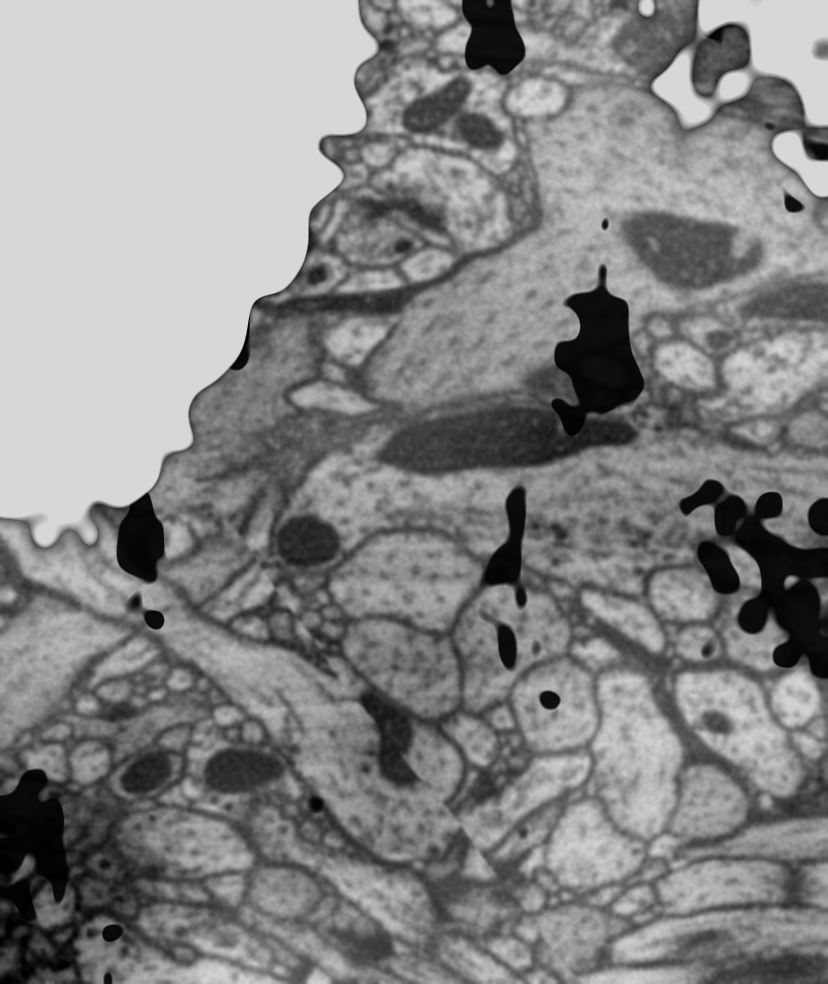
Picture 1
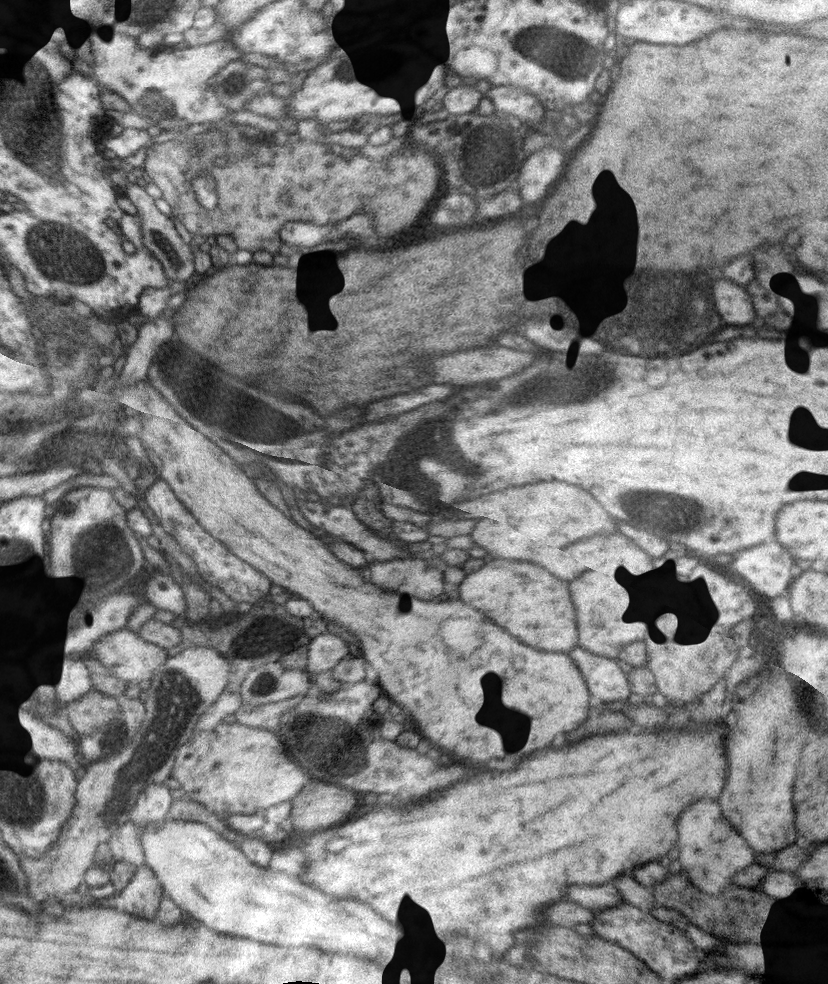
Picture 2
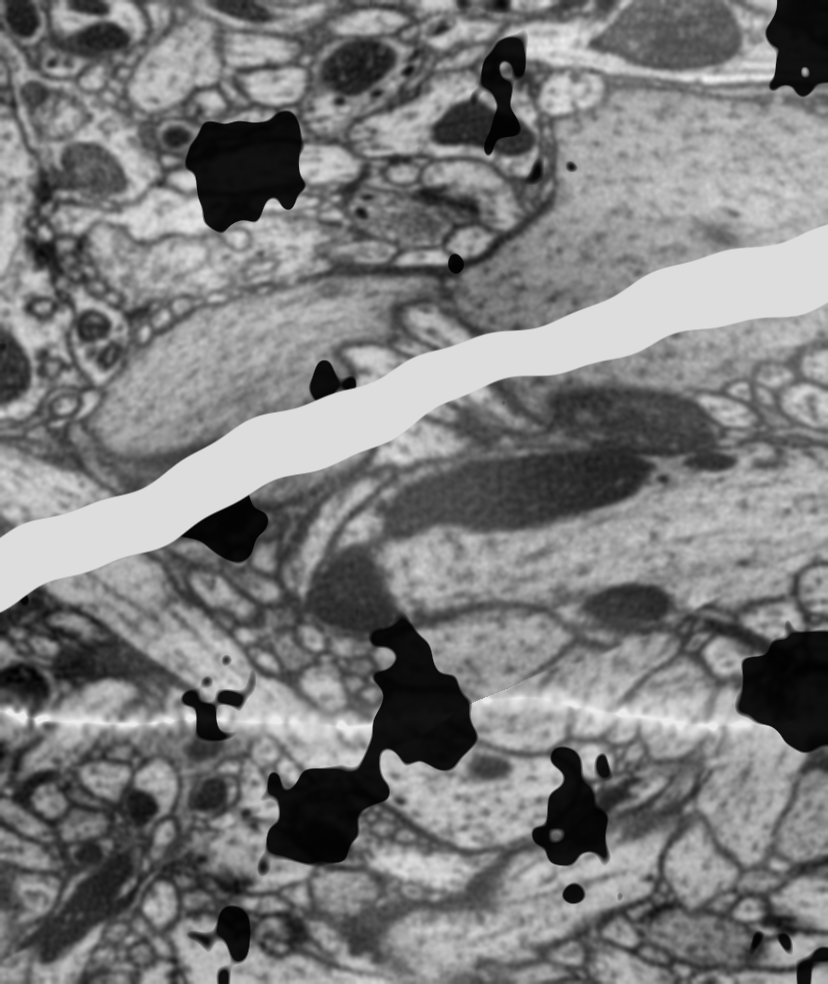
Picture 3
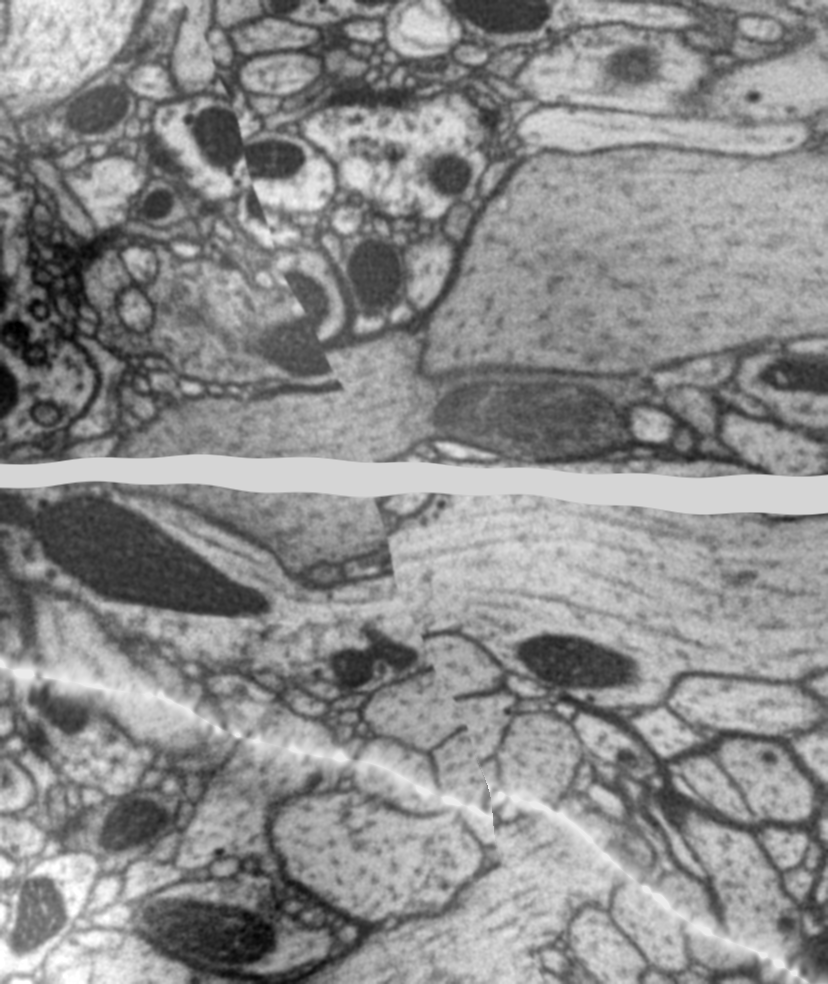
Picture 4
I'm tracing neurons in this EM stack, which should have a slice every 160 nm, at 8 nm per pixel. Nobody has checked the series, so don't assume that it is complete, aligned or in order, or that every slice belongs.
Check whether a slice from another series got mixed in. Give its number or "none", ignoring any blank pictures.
none

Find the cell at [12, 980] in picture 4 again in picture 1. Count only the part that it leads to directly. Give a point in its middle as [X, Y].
[52, 909]

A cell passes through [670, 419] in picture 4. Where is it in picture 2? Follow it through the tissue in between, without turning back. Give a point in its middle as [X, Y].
[733, 302]

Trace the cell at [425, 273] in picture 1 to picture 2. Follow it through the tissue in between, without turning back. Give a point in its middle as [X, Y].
[536, 177]

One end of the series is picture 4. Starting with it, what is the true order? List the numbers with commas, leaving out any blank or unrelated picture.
4, 2, 3, 1

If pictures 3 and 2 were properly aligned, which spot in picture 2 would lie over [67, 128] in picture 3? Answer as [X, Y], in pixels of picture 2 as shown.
[133, 72]

